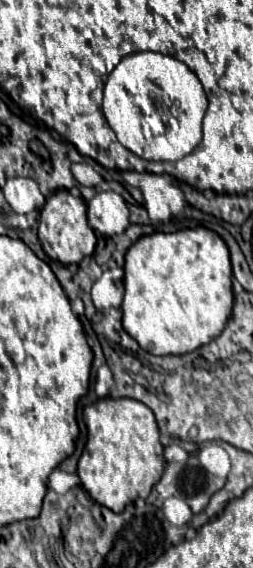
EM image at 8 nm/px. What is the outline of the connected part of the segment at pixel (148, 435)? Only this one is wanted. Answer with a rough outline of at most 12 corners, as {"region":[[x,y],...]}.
{"region":[[132,398],[84,408],[78,476],[124,510],[164,472],[152,410]]}

